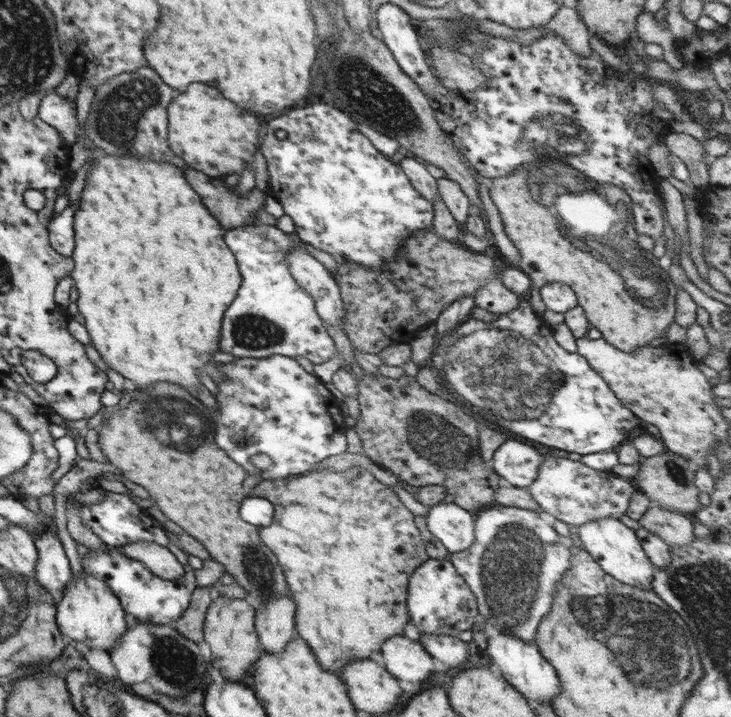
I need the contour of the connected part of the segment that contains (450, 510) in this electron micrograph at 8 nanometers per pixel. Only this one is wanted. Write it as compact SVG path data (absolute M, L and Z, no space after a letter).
M444 501L429 507L428 530L444 544L449 551L462 552L473 546L475 541L474 513Z

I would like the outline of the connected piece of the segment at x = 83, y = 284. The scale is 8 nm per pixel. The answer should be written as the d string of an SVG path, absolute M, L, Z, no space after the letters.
M102 156L93 162L93 165L87 170L86 182L82 189L80 198L80 206L74 214L74 234L76 234L76 248L71 254L71 259L78 260L78 264L73 268L72 278L74 279L76 288L79 292L78 305L79 312L84 316L88 334L92 339L93 346L96 348L102 361L109 368L122 376L126 376L132 382L138 382L138 388L146 388L154 382L174 382L184 386L186 390L190 390L192 396L197 397L198 390L202 384L198 380L200 370L204 370L204 366L210 362L210 354L216 352L214 348L218 348L218 338L220 338L220 324L224 318L226 308L230 306L230 302L236 296L236 290L242 282L242 276L238 272L236 266L236 258L234 254L228 250L228 246L224 244L224 230L216 218L210 216L210 212L206 210L206 206L200 202L200 196L190 188L190 184L184 178L182 168L172 164L160 164L160 162L152 162L152 160L144 160L144 158L132 158L132 156Z

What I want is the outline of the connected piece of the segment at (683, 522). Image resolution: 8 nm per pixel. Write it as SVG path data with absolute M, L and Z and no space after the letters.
M652 505L639 523L669 545L687 545L694 539L692 517Z

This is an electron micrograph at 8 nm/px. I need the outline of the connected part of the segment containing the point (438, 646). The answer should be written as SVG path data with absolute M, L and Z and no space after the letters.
M421 634L418 641L428 654L451 668L464 668L468 662L468 643L458 637Z

